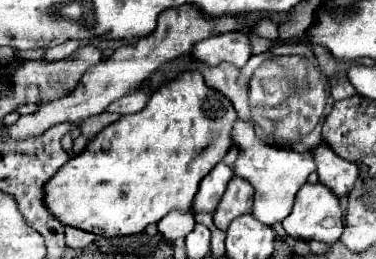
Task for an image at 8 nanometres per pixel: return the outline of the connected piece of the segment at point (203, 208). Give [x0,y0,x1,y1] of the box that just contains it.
[193,162,233,212]

